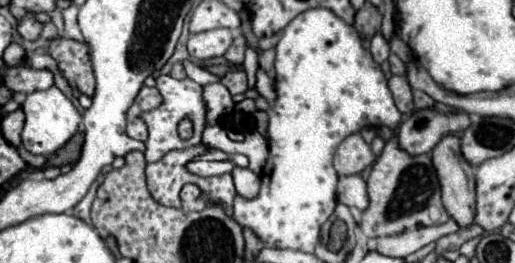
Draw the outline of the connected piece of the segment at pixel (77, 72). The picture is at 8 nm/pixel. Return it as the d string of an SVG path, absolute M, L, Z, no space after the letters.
M52 39L48 45L48 53L58 61L60 73L66 77L70 87L78 89L78 93L94 97L94 71L90 61L90 47L72 39Z

